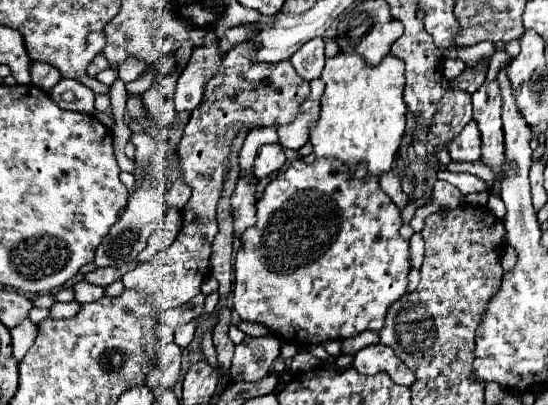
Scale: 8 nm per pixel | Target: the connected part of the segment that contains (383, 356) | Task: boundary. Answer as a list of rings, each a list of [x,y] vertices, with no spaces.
[[[381,343],[361,349],[353,359],[353,367],[363,375],[377,375],[385,371],[397,385],[411,385],[415,381],[413,371],[405,367],[401,359],[397,359],[393,349]]]

